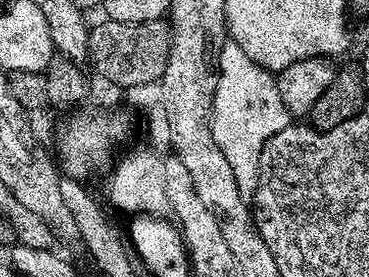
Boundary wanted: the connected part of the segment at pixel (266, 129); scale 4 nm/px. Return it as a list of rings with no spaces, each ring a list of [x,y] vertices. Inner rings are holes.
[[[234,42],[224,44],[219,55],[219,81],[211,111],[211,133],[215,143],[226,145],[227,132],[235,132],[231,136],[230,151],[255,154],[267,141],[268,134],[281,131],[292,120],[285,102],[281,102],[281,90],[277,90],[276,77],[253,62],[253,58],[249,58],[241,46]]]

